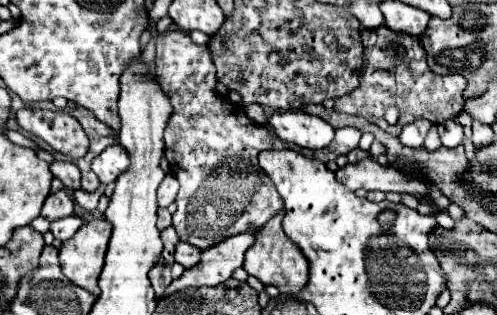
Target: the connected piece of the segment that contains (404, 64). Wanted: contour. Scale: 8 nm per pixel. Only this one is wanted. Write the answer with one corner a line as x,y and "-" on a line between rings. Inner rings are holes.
386,25
362,31
362,45
364,45
364,65
360,75
360,85
344,95
334,99
334,111
360,115
368,119
370,123
378,125
390,135
398,135
402,127
414,119
428,119
432,123
442,123
446,119
456,117
464,109
464,97
462,91
466,89
466,79
462,75
436,75
430,71
426,63
426,53
420,45
418,37
404,35
404,33
392,33
-
380,41
380,47
378,47
-
378,101
384,107
378,107
-
394,105
400,111
400,119
396,125
388,125
384,119
386,109
-
444,105
444,107
438,107

